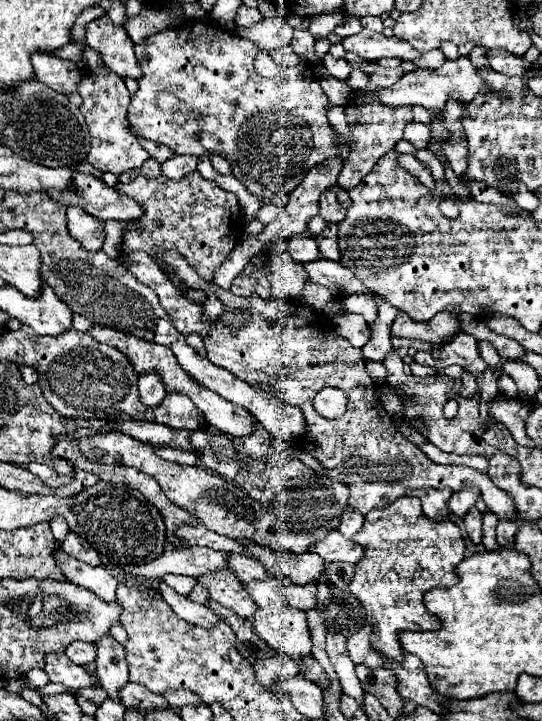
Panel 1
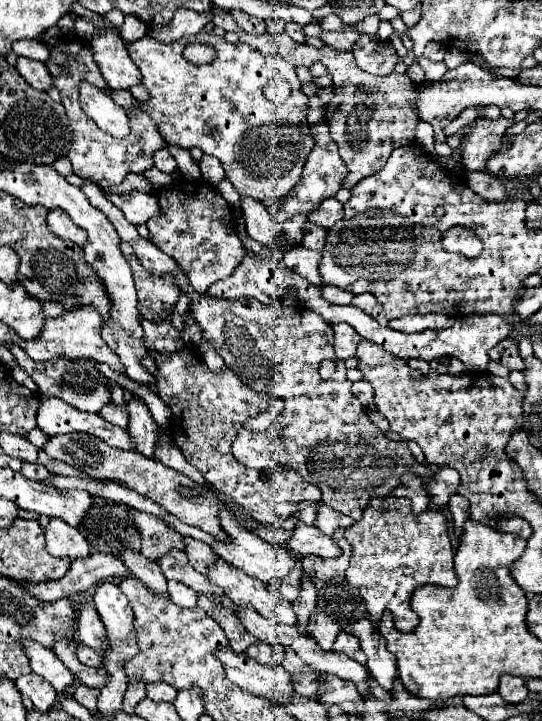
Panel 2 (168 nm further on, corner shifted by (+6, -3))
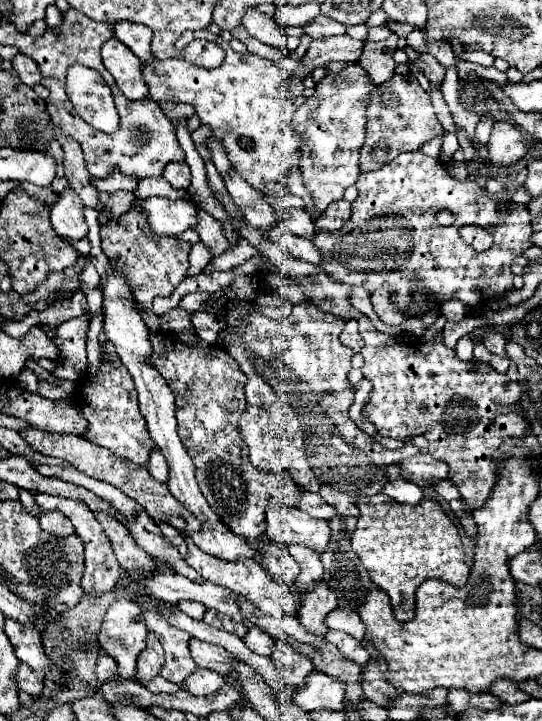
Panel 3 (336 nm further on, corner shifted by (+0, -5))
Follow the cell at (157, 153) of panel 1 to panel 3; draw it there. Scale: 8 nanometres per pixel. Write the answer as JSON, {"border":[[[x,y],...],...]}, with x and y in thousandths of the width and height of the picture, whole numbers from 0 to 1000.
{"border":[[[317,225],[303,233],[303,241],[299,241],[325,264],[347,264],[351,258],[351,233],[343,225]]]}

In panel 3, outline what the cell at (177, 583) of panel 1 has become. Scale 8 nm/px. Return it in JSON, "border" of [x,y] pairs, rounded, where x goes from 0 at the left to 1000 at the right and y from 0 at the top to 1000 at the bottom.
{"border":[[[332,832],[332,838],[325,838],[339,852],[347,852],[351,857],[362,857],[362,860],[373,860],[376,849],[380,849],[380,840],[369,838],[369,835],[354,835],[354,832]]]}

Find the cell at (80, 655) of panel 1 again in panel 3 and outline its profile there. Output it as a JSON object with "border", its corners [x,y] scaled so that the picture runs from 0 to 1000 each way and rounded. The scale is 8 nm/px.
{"border":[[[199,907],[181,910],[177,935],[181,935],[181,943],[185,943],[185,946],[214,943],[214,940],[218,940],[218,921],[214,921],[214,915],[210,915],[207,910],[199,910]]]}

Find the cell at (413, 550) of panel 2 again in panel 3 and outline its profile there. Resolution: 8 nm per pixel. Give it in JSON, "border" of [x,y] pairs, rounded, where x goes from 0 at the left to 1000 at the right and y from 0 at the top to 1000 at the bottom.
{"border":[[[708,685],[657,688],[664,713],[649,738],[649,760],[675,785],[690,810],[720,827],[727,857],[753,863],[764,854],[764,821],[790,802],[812,802],[834,813],[856,813],[867,799],[845,732],[808,696],[779,693],[768,702],[731,699]]]}

